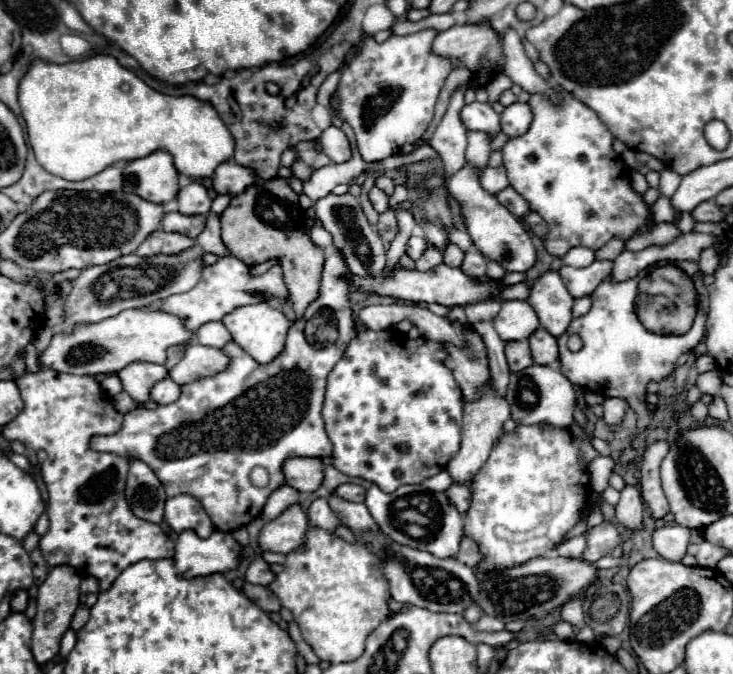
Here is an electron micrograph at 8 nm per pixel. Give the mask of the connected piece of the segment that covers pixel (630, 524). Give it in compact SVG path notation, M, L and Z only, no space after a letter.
M626 484L622 490L622 496L620 496L620 502L616 506L618 522L630 530L640 530L642 528L642 512L644 512L644 504L642 504L640 488Z

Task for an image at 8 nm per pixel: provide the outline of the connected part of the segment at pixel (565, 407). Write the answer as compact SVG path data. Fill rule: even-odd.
M532 364L522 372L514 372L508 382L506 400L516 424L552 424L556 428L570 428L574 420L576 394L572 382L554 366Z

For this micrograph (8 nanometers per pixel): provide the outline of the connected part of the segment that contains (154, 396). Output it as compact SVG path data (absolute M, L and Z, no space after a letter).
M164 378L150 390L150 400L156 404L172 404L180 396L180 386L174 384L174 380Z

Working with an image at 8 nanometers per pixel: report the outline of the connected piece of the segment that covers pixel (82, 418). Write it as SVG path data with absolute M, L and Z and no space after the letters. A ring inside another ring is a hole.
M40 368L40 372L26 372L24 376L14 380L18 384L24 408L22 412L2 428L2 436L8 442L22 442L26 448L26 458L32 466L38 464L38 452L46 452L46 460L42 464L42 478L48 490L48 506L46 514L50 520L50 528L44 536L40 536L40 552L50 568L68 564L76 568L80 574L90 574L98 578L100 590L108 590L110 584L118 578L118 574L144 558L172 558L174 542L162 532L160 524L146 524L146 520L138 520L124 498L124 486L128 476L128 460L108 452L94 452L90 448L90 438L96 434L114 434L122 428L122 414L118 414L110 402L110 398L102 392L98 380L94 376L70 376L62 372L54 372L50 368Z

